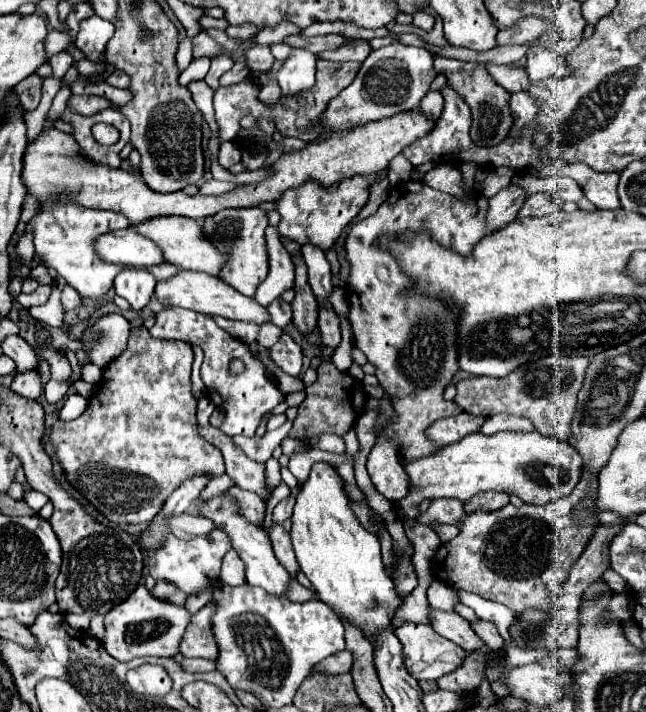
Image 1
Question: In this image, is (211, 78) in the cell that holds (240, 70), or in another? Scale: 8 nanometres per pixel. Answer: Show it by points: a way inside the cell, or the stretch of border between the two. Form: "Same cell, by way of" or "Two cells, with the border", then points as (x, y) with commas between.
Two cells, with the border (219, 86), (219, 80), (222, 77), (222, 75), (224, 75), (227, 71), (230, 71), (233, 68), (235, 64), (235, 58)

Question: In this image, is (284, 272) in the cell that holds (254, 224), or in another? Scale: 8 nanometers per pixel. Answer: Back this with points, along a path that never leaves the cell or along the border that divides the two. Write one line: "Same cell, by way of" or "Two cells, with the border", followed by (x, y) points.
Two cells, with the border (253, 298), (256, 294), (256, 289), (268, 276), (269, 261), (267, 258), (265, 230), (269, 225)

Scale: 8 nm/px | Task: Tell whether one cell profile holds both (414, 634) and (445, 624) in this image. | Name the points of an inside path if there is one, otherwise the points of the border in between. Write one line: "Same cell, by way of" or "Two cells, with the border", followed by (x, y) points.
Two cells, with the border (431, 624), (431, 626), (438, 632), (438, 635), (443, 635), (452, 643), (460, 645), (460, 647), (462, 647), (462, 649), (465, 649), (468, 653)

